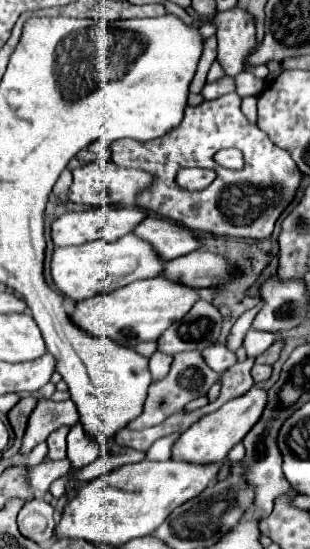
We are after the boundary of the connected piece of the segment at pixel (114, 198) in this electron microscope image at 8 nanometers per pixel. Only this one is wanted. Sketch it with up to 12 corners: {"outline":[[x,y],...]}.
{"outline":[[91,162],[73,170],[69,200],[133,202],[153,176]]}

